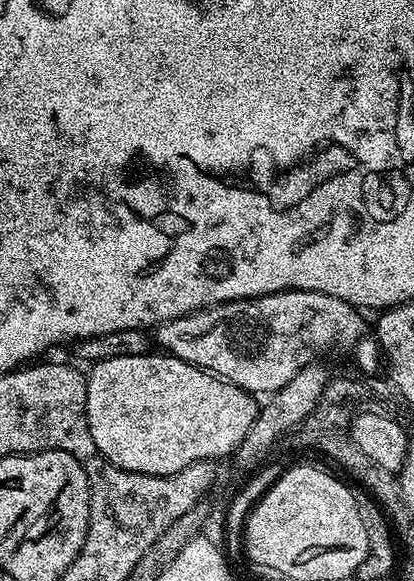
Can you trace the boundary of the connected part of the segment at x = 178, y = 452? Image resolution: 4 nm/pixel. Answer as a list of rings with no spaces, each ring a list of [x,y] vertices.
[[[121,355],[93,364],[86,375],[86,420],[96,449],[112,465],[132,473],[171,475],[193,463],[233,456],[244,441],[259,404],[251,392],[180,361],[175,355]]]

